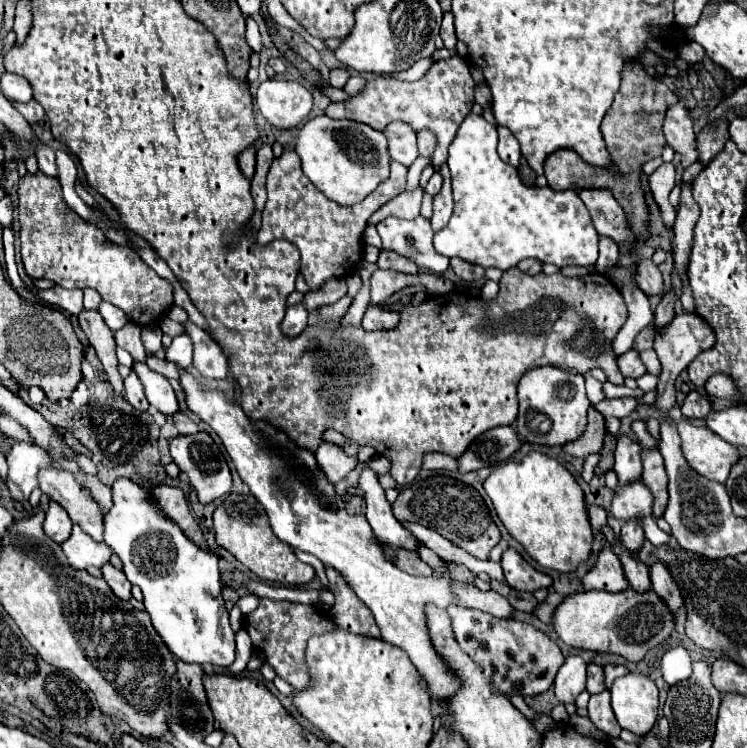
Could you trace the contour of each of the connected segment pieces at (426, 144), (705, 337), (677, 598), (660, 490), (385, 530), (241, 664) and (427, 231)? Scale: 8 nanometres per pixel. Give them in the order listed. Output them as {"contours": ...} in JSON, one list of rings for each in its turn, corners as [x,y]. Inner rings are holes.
{"contours":[[[[417,132],[417,144],[419,144],[419,154],[431,158],[435,150],[435,140],[431,132]]],[[[681,312],[675,316],[675,320],[667,326],[667,328],[661,328],[657,330],[657,336],[655,336],[655,346],[653,350],[657,352],[659,356],[659,362],[663,366],[663,372],[659,376],[659,386],[657,386],[657,392],[659,392],[659,400],[657,400],[657,406],[661,410],[669,410],[673,404],[675,404],[675,378],[689,366],[689,362],[703,350],[709,350],[711,346],[715,344],[715,332],[713,328],[709,328],[709,324],[705,320],[701,320],[701,316],[697,314],[689,314],[689,312]]],[[[655,562],[651,566],[651,584],[653,584],[653,590],[669,604],[669,608],[677,612],[679,606],[683,604],[683,598],[681,598],[679,586],[673,582],[669,568],[665,568],[665,562]]],[[[643,448],[643,484],[653,494],[653,516],[661,518],[667,506],[667,474],[663,468],[663,456],[657,448]]],[[[365,466],[359,474],[359,482],[357,488],[365,494],[365,518],[369,520],[373,534],[387,544],[389,554],[393,556],[393,548],[409,548],[409,550],[417,550],[417,538],[407,532],[399,520],[393,516],[391,504],[385,498],[385,490],[381,488],[377,474]]],[[[242,628],[235,636],[236,642],[236,658],[233,664],[228,667],[232,674],[239,674],[246,669],[248,662],[253,654],[254,648],[250,636],[247,631]]],[[[389,216],[377,224],[377,230],[385,250],[413,260],[419,268],[427,268],[433,274],[443,274],[449,268],[449,258],[437,254],[433,248],[433,228],[427,218],[401,220]]]]}

